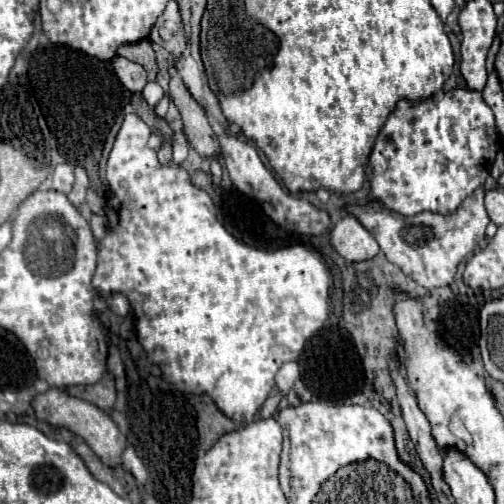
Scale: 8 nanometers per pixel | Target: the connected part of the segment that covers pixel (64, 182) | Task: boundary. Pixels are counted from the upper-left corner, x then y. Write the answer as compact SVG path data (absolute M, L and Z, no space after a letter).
M58 164L52 172L52 188L58 190L58 192L68 194L72 190L72 184L74 184L72 168L68 164Z

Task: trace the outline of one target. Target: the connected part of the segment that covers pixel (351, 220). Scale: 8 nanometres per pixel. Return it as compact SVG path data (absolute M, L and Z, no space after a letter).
M352 214L336 222L330 232L330 242L336 252L350 262L370 260L380 252L376 238Z

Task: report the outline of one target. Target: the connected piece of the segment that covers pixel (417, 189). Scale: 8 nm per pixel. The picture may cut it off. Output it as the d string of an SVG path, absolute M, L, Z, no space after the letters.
M454 88L442 96L432 96L418 102L402 98L380 130L368 158L370 196L402 216L414 216L426 210L436 214L454 214L454 210L458 210L458 206L486 182L500 148L502 138L496 130L494 114L480 92Z

